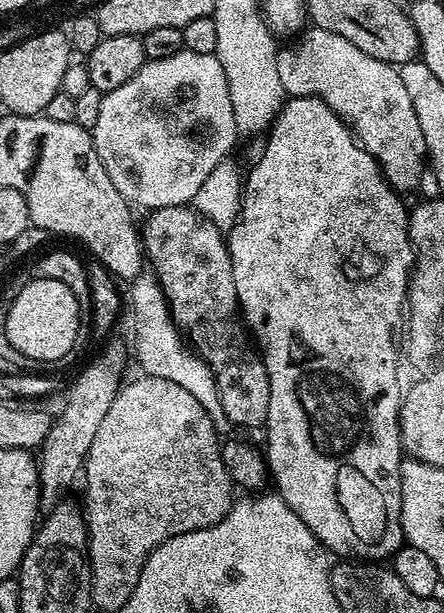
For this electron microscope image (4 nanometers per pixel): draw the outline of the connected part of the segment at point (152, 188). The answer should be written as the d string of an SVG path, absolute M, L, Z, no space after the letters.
M182 51L170 54L170 58L145 59L142 70L130 82L103 93L99 99L96 121L90 124L92 141L102 166L106 166L106 174L110 174L110 182L137 209L191 205L202 182L210 178L210 170L233 155L232 147L238 139L234 106L230 104L226 70L222 70L222 62L216 56Z

